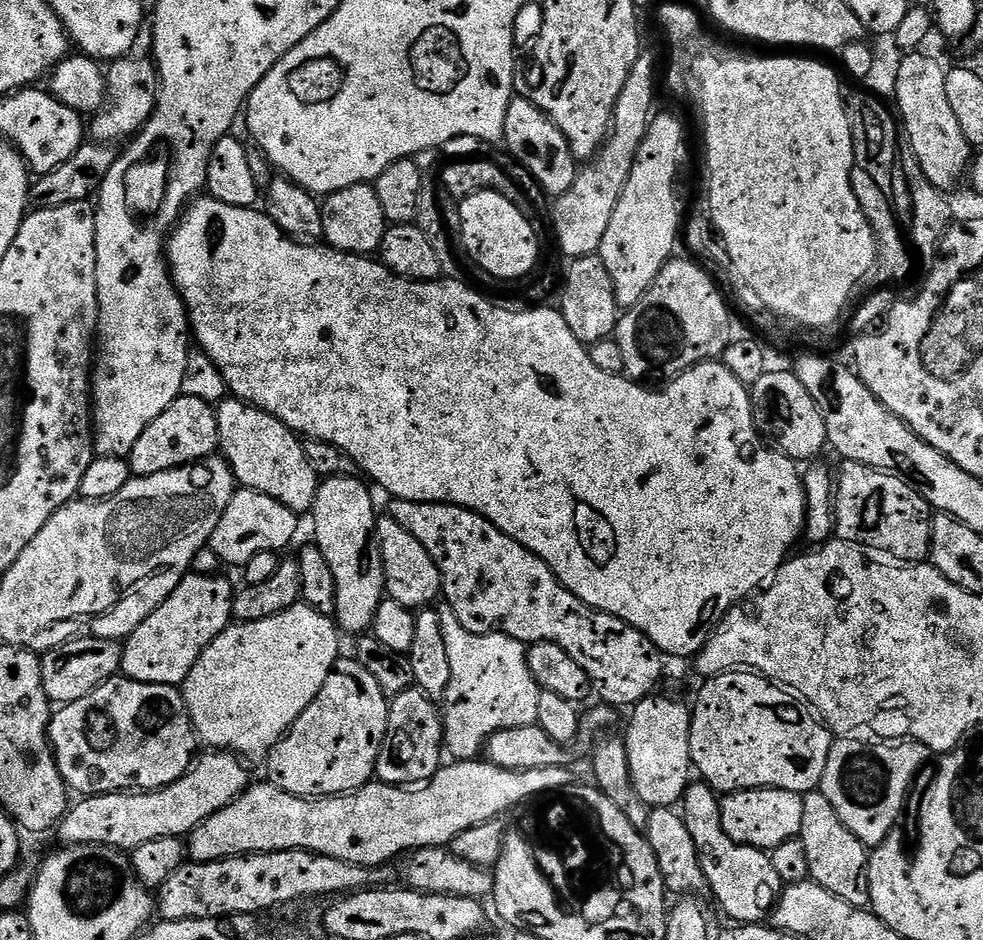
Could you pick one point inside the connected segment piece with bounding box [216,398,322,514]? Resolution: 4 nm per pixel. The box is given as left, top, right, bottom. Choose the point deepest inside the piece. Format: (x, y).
(265, 456)

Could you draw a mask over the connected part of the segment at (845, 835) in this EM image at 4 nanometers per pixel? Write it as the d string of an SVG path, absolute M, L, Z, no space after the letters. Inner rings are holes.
M822 791L803 793L802 830L799 839L806 846L806 855L810 862L810 877L818 886L830 890L838 898L850 902L856 908L868 908L868 858L869 849L863 842L854 838L850 830L838 818L834 806L830 806L826 794Z

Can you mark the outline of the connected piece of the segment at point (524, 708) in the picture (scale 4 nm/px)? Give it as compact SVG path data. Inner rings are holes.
M444 606L439 609L442 618L442 638L446 638L446 651L450 654L450 686L442 701L444 747L453 761L474 760L485 751L488 739L502 730L525 728L536 724L540 683L530 674L528 648L520 640L501 632L474 634L458 622L455 612Z

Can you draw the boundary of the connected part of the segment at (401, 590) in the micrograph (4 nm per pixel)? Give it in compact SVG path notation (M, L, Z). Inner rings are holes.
M384 514L376 522L376 539L380 542L380 553L382 554L382 566L384 567L384 586L387 595L394 602L402 602L402 606L413 610L431 608L442 596L444 583L440 577L438 566L434 558L410 534L410 530L402 530L398 522L394 522L391 516Z

